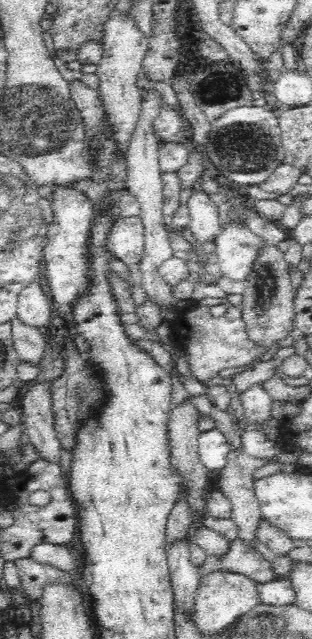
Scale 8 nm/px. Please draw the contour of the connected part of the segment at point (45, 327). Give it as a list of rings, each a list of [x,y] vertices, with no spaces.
[[[38,280],[20,291],[16,318],[26,326],[40,329],[48,335],[52,325],[52,302],[48,300]]]

